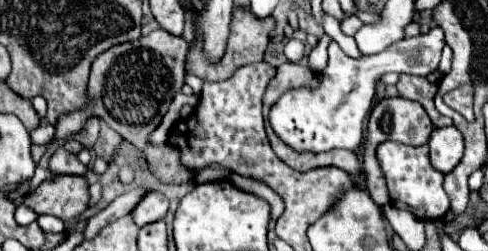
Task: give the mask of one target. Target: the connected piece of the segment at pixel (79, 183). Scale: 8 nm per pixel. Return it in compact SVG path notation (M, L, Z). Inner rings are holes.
M52 176L24 196L24 204L36 214L58 216L64 222L86 212L88 202L90 192L84 176Z

